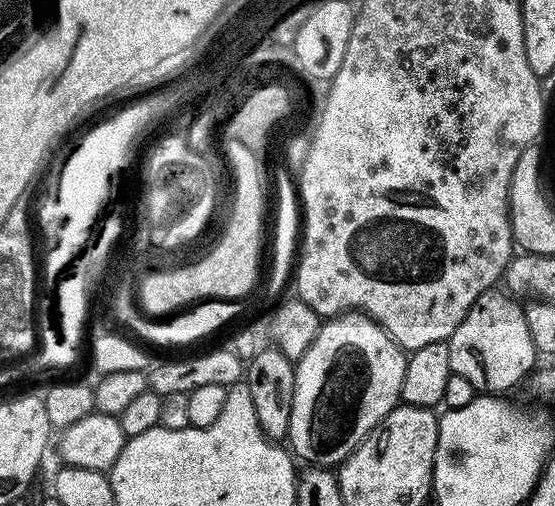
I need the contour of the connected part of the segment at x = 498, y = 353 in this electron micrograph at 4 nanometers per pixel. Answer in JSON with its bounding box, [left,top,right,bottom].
[448,292,539,395]

